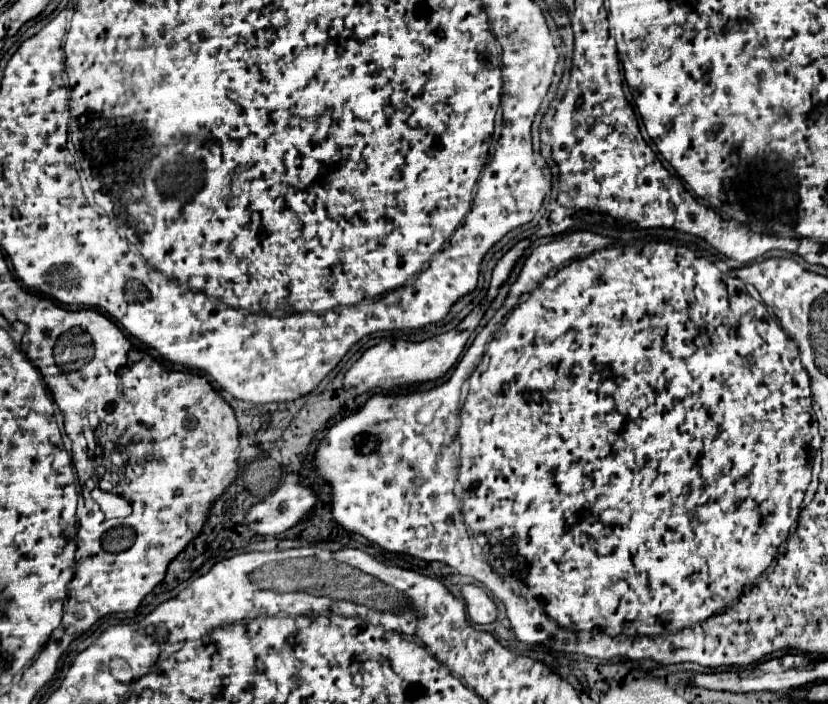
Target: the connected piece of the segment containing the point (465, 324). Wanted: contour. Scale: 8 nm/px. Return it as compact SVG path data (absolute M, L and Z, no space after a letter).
M481 303L479 307L475 307L453 331L425 339L425 341L412 342L402 339L385 339L375 347L369 347L355 363L351 369L347 369L345 377L343 377L343 387L349 395L361 395L361 393L369 393L375 389L395 389L395 387L405 387L405 385L413 385L413 383L425 383L431 379L439 379L443 377L453 363L457 361L457 357L461 355L463 347L469 341L469 335L475 331L475 327L479 325L485 309L489 303Z

